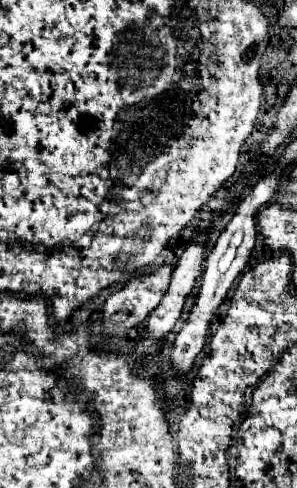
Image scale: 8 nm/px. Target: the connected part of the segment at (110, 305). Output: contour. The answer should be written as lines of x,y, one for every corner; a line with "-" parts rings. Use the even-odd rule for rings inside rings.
162,263
158,269
154,269
152,273
148,275
142,275
142,277
132,277
124,289
120,289
120,293
114,293
106,299
106,305
104,305
104,331
112,337
124,337
132,327
136,327
138,323
142,323
148,313
152,309
156,309
156,305
160,303
160,299
164,297
168,285
170,285
170,277
172,277
172,271
174,271
174,265
170,263

